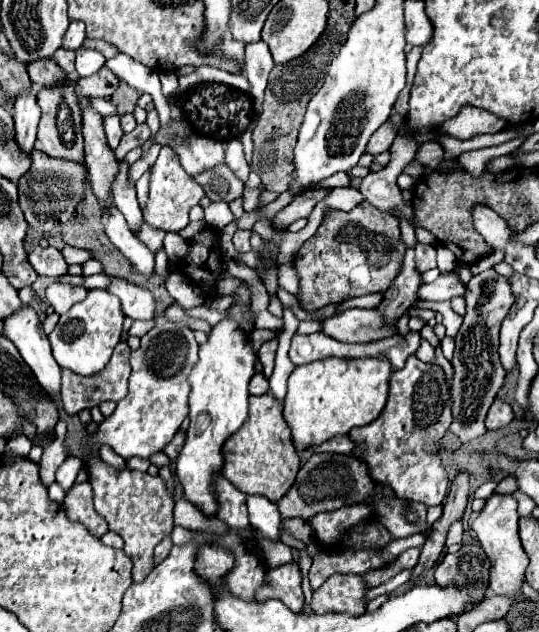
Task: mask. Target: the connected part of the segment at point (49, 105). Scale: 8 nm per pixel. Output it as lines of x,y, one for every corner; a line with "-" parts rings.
63,82
57,88
43,88
37,94
37,104
41,108
41,122
37,132
35,150
47,152
51,158
73,160
85,166
85,152
83,152
83,134
81,134
81,110
77,104
77,90
75,82

